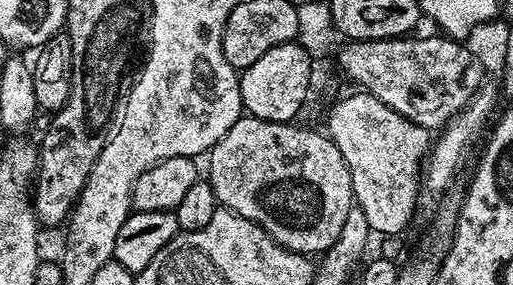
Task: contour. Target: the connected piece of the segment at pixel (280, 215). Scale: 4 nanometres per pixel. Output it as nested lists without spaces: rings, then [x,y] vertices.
[[[241,116],[234,124],[234,128],[230,128],[230,132],[226,132],[226,136],[222,136],[222,140],[218,140],[218,144],[214,144],[207,155],[208,174],[206,174],[206,181],[214,188],[214,196],[223,209],[232,210],[238,216],[258,224],[270,237],[278,244],[285,246],[287,250],[293,250],[299,254],[309,256],[320,256],[325,251],[328,251],[335,244],[335,241],[338,240],[342,226],[346,224],[347,212],[354,204],[350,168],[346,168],[346,160],[342,160],[342,152],[338,152],[338,148],[332,142],[332,139],[328,137],[327,133],[320,131],[319,134],[316,130],[307,130],[304,126],[296,125],[286,122],[267,122],[261,118]]]

